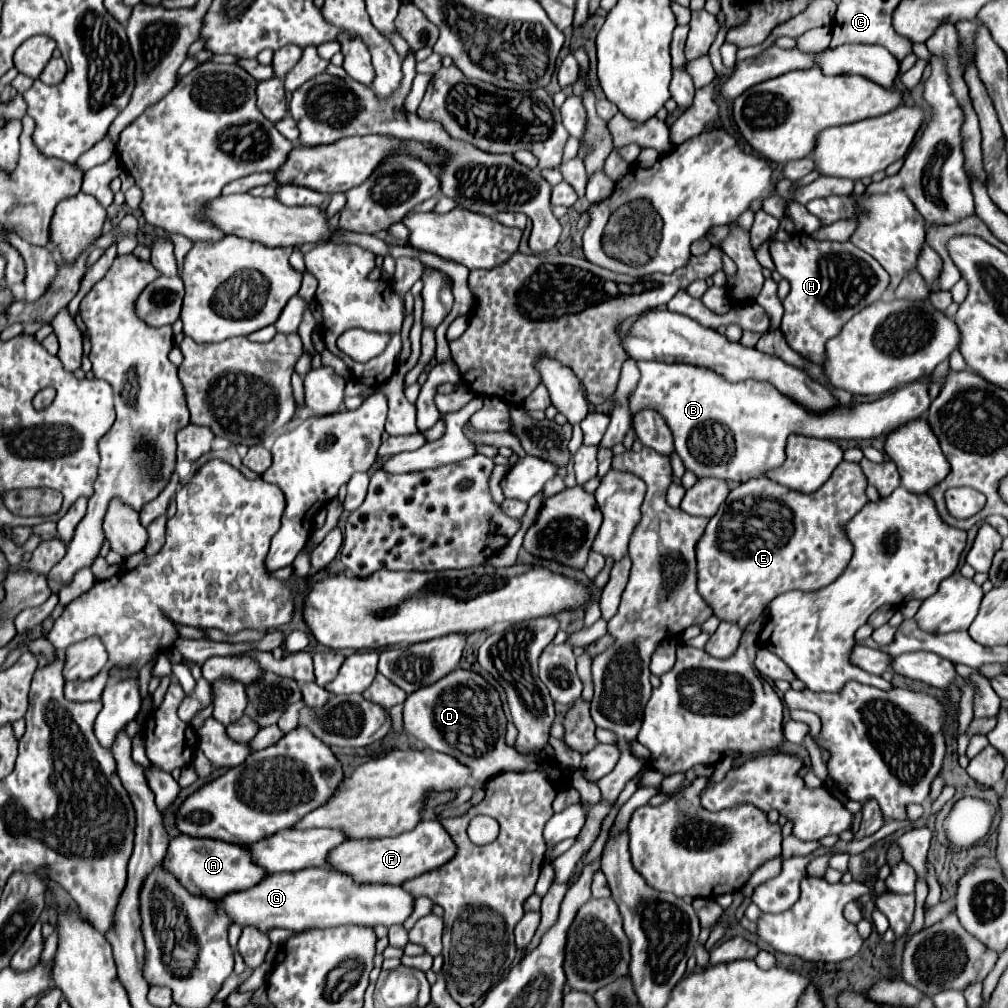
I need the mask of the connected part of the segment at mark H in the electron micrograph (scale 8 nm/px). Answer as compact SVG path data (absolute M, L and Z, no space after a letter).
M798 233L786 243L772 243L770 255L776 271L790 283L790 293L782 301L784 317L780 331L794 351L818 365L822 363L826 341L838 335L852 315L878 301L888 287L888 273L882 265L850 241L814 241Z

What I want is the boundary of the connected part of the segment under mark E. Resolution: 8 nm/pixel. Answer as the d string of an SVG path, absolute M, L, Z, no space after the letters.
M842 461L830 479L816 493L798 493L766 477L748 479L728 493L724 505L708 521L706 533L696 547L698 555L698 589L720 621L732 621L746 629L768 607L772 599L786 591L814 591L832 583L852 557L852 543L846 535L846 523L868 503L866 477L858 463Z

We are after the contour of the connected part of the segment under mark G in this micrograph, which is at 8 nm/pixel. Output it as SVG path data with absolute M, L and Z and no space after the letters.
M300 869L296 873L274 873L272 877L264 877L260 883L256 883L250 889L236 891L226 895L216 903L216 909L222 909L232 923L238 923L240 927L256 927L262 933L268 933L270 929L290 929L290 931L304 931L304 929L324 929L324 927L336 927L336 925L400 925L408 919L412 913L414 897L408 895L400 885L356 885L352 877L342 873L332 873L330 869Z

